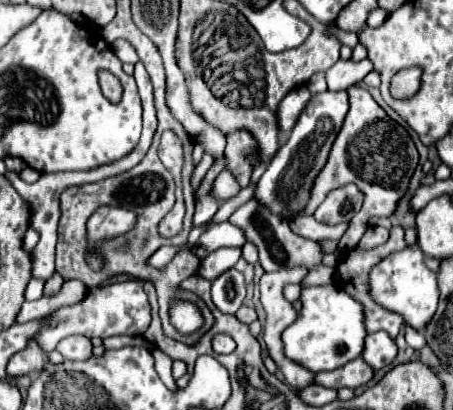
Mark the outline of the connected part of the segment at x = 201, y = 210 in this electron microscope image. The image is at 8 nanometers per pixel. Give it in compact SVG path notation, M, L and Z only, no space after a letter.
M222 156L221 159L216 161L207 171L204 180L200 182L200 188L195 192L196 197L196 214L194 214L194 224L206 224L210 222L210 218L214 216L214 212L218 210L217 201L210 194L213 181L221 171L226 167L226 158Z

